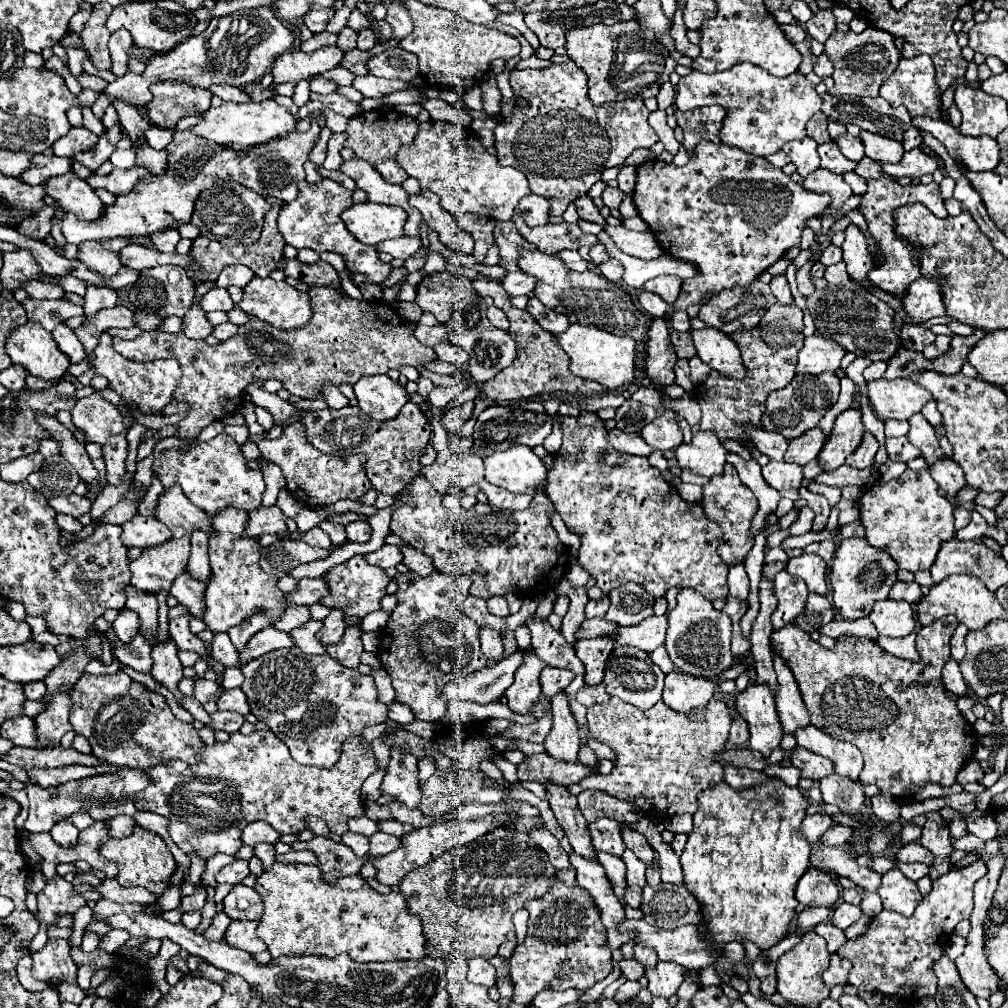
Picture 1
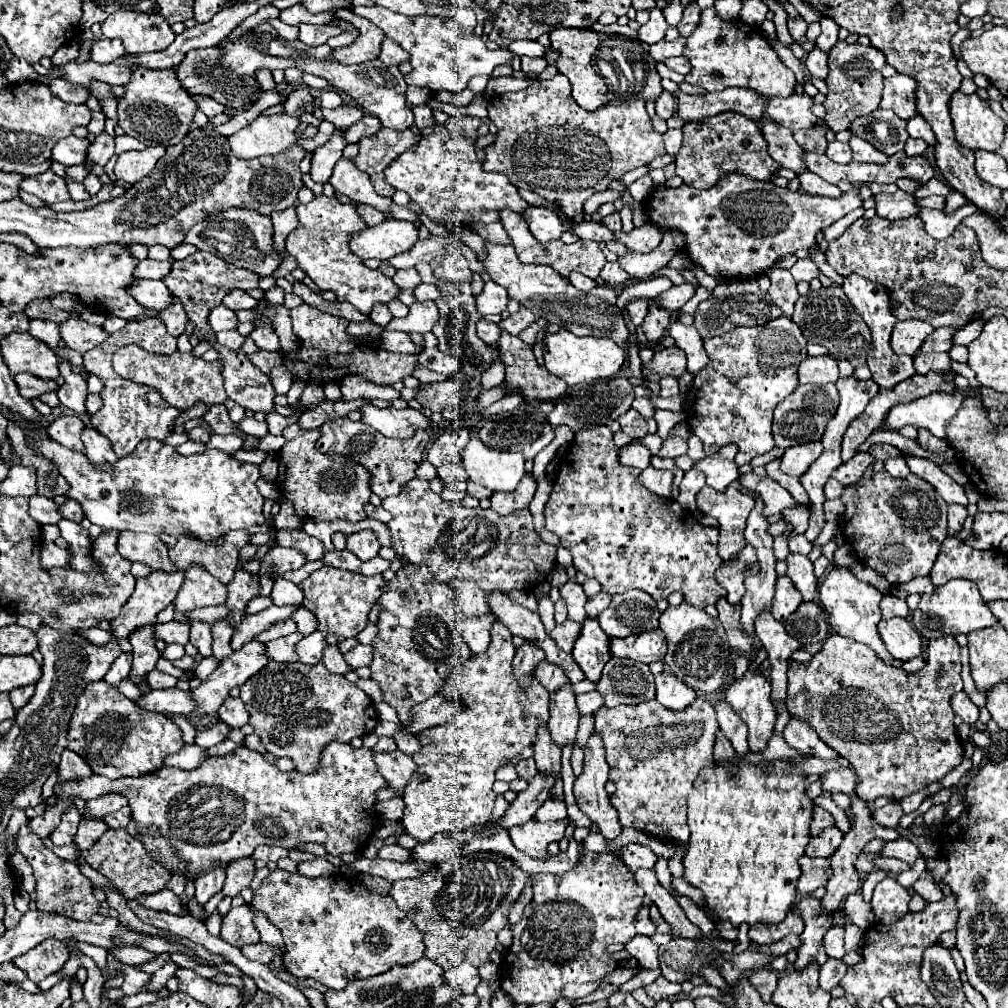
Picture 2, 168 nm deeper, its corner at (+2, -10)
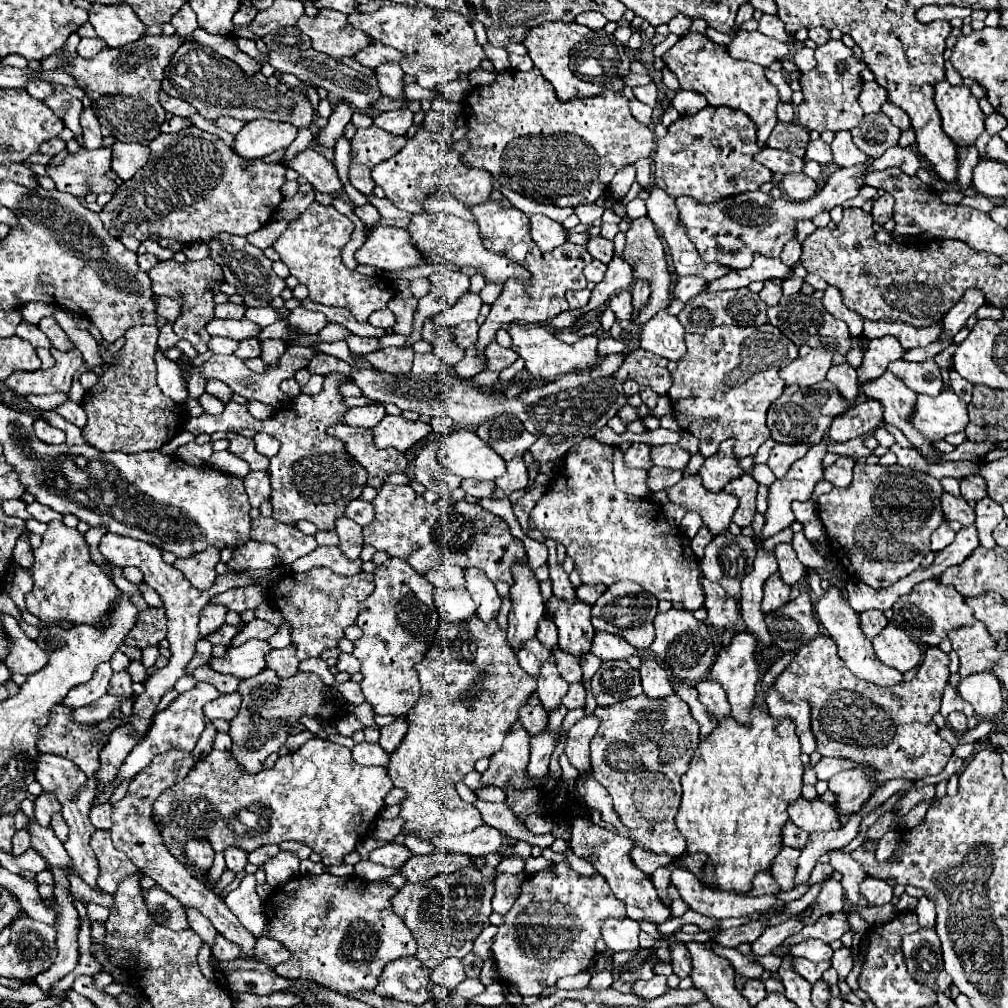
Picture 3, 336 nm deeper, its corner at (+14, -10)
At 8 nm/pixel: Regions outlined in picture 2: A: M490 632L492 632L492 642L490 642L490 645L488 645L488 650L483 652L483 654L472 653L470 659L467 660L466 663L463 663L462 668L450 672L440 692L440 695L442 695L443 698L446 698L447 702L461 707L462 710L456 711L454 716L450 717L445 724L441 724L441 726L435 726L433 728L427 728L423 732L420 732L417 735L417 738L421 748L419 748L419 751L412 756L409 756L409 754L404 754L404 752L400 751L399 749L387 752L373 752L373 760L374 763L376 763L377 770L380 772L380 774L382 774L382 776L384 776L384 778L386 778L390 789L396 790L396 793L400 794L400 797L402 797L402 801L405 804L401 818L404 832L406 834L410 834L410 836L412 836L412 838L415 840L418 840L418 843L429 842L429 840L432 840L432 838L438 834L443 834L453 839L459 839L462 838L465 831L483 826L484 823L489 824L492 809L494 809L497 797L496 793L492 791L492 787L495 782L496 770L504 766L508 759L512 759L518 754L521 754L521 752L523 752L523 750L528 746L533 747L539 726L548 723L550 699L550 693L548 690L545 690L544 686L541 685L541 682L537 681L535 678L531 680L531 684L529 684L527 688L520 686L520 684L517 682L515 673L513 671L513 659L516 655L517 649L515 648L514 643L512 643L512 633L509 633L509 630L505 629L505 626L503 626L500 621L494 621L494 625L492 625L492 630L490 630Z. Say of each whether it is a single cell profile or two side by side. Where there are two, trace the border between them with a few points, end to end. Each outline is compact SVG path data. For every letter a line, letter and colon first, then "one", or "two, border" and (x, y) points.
A: two, border (412, 756), (416, 764), (415, 770), (403, 787), (402, 794)

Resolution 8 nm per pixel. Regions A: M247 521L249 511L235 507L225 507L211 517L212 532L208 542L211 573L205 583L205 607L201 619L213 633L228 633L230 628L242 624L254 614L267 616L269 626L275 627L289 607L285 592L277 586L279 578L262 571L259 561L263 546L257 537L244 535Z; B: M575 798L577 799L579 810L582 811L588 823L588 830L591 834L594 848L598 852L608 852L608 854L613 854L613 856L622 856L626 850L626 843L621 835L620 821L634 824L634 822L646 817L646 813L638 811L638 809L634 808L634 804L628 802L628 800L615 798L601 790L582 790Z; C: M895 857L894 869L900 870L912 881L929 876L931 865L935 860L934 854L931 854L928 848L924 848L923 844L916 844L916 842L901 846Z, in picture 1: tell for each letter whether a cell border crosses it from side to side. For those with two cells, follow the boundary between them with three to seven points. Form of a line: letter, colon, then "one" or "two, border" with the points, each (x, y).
A: one
B: two, border (619, 821), (609, 816), (603, 816), (597, 817), (588, 823)
C: two, border (895, 859), (913, 862), (930, 865)

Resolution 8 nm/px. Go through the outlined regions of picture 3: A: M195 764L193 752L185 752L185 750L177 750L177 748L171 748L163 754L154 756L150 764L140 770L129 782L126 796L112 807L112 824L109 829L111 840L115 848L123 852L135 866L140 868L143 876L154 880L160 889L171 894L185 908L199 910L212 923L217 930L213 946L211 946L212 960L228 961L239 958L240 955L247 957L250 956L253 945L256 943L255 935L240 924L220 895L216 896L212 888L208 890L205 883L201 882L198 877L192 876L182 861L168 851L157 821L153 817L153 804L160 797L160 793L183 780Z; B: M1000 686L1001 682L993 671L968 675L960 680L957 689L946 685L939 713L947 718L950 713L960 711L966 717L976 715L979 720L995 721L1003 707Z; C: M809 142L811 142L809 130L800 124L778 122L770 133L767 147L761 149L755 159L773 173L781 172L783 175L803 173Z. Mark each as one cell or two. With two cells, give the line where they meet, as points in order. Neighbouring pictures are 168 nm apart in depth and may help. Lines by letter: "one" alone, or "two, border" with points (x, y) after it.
A: two, border (217, 933), (220, 932), (233, 941), (240, 948), (241, 954)
B: two, border (957, 689), (957, 693), (973, 708), (976, 714)
C: two, border (767, 147), (785, 149), (795, 155), (804, 157)

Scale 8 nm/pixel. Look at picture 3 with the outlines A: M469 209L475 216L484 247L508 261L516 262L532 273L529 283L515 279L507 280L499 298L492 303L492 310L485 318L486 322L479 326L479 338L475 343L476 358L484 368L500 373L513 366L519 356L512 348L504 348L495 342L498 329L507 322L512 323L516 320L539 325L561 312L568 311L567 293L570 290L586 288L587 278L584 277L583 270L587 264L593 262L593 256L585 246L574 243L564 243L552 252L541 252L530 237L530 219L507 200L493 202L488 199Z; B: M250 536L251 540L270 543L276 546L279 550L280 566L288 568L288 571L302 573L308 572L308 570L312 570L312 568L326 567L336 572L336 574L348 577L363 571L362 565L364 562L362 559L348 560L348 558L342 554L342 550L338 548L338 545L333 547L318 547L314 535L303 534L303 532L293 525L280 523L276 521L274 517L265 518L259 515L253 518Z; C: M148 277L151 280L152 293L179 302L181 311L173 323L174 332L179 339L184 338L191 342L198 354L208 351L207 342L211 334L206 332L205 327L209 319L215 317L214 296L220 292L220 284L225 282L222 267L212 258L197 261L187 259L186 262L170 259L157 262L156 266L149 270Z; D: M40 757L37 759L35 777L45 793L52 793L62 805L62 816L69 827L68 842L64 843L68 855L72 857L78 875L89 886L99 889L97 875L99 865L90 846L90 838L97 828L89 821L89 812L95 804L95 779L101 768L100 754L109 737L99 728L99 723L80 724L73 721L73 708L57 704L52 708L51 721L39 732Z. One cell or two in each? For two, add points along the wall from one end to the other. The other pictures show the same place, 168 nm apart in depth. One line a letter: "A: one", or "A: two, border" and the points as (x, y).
A: two, border (494, 341), (484, 350), (486, 361), (484, 367)
B: two, border (318, 547), (294, 560), (287, 567)
C: one
D: two, border (41, 753), (53, 753), (70, 760), (86, 776), (94, 781)

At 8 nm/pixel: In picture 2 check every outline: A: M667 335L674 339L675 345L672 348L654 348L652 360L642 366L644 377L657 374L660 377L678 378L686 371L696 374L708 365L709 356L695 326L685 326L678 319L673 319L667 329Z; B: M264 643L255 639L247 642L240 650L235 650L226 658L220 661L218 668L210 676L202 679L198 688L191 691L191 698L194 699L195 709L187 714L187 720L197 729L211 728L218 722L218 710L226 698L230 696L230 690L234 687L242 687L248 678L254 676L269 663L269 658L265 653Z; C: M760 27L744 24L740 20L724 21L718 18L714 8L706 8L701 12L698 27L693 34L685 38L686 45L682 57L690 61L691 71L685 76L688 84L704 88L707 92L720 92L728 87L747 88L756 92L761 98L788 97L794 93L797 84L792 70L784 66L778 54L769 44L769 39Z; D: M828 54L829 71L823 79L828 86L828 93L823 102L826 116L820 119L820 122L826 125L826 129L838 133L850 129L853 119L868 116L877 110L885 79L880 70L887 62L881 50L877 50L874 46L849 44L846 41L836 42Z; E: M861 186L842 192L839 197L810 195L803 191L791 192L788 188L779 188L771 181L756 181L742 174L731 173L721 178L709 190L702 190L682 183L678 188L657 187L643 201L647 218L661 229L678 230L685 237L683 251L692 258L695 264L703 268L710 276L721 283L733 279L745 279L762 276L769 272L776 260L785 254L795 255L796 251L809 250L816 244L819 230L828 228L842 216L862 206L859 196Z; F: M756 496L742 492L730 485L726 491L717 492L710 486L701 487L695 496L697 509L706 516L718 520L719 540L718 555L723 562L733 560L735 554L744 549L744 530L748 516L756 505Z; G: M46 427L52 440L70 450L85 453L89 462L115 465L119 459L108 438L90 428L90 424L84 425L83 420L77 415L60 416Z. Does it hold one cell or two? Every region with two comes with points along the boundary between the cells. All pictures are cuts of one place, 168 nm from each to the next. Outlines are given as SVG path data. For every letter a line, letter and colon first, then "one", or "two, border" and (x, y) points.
A: two, border (674, 345), (682, 351), (686, 359), (687, 370)
B: one
C: one
D: one
E: one
F: one
G: two, border (85, 425), (80, 432), (85, 452)

